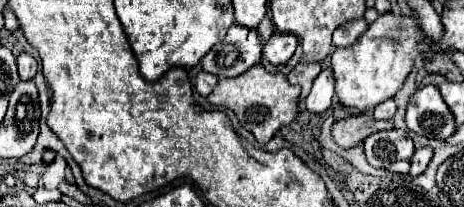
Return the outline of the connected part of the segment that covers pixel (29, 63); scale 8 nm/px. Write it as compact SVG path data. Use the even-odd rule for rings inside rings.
M21 52L21 54L17 56L17 66L19 66L19 76L21 76L21 80L31 80L31 78L35 76L39 64L37 64L35 56L31 56L31 54L27 54L27 52Z

